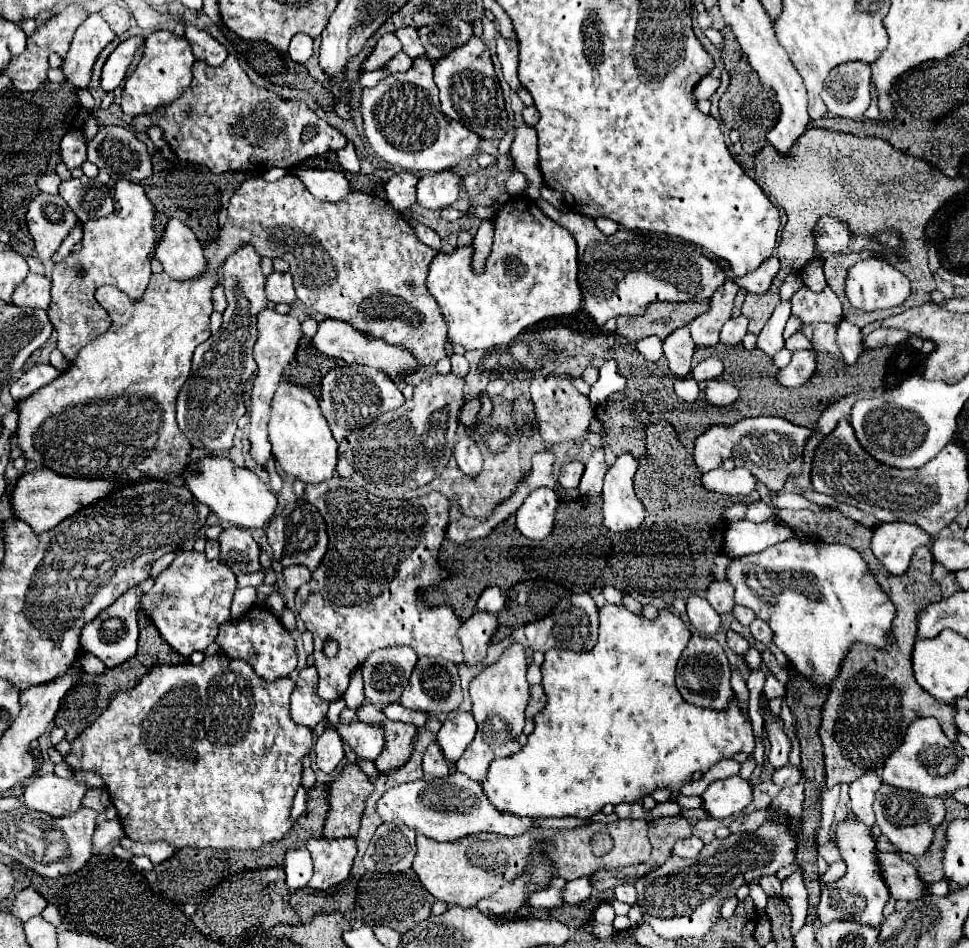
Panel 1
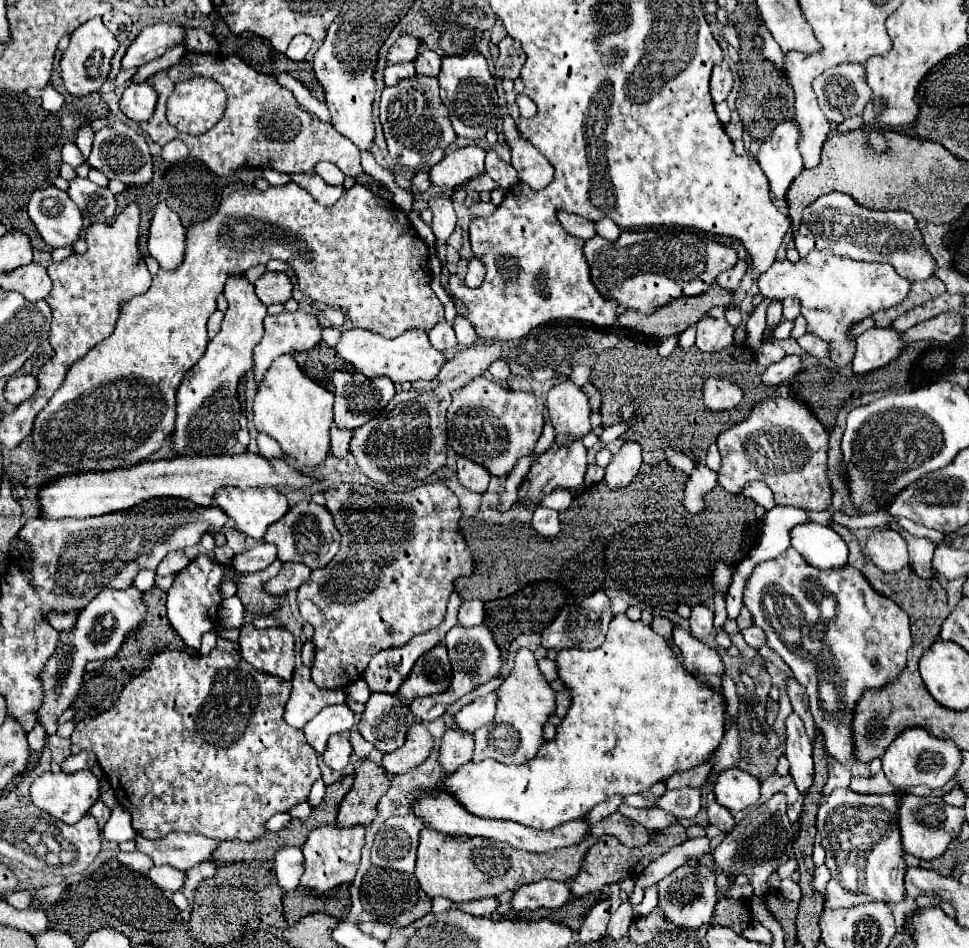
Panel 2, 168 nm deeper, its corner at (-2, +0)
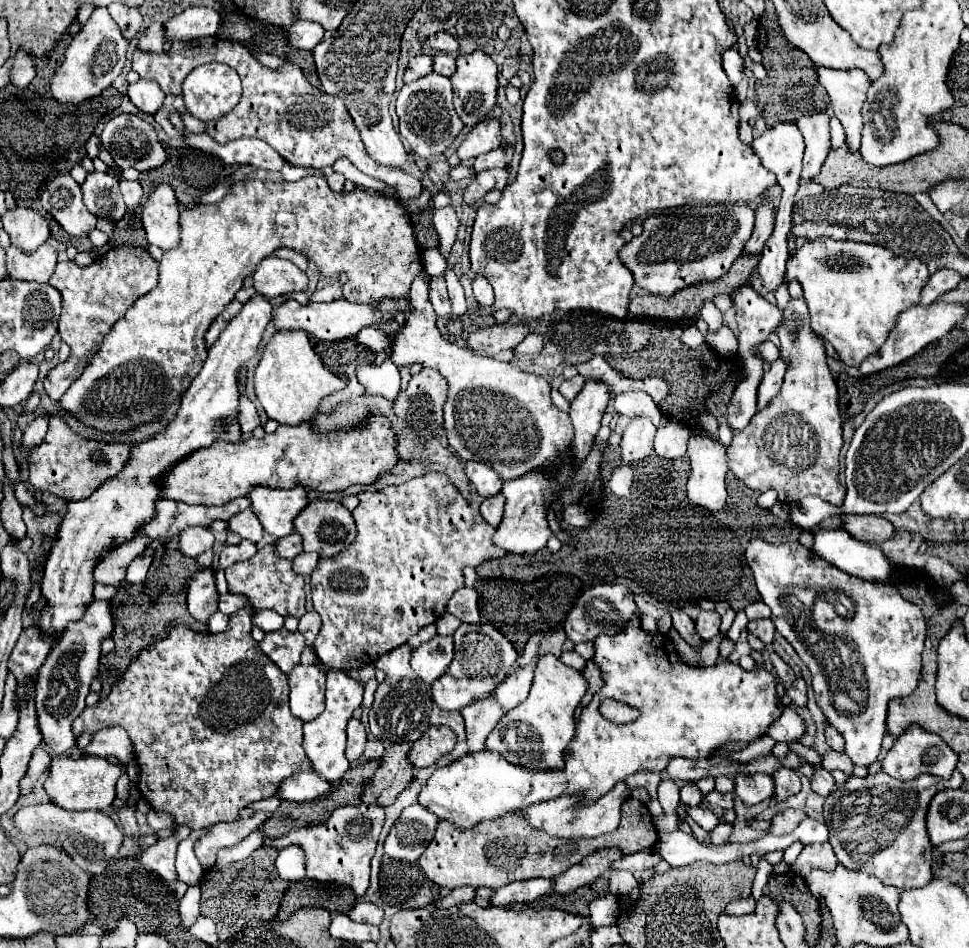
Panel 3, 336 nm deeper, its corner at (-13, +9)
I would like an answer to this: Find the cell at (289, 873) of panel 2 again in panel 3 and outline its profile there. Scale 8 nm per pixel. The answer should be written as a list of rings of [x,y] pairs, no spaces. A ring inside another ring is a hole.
[[[288,845],[278,853],[278,861],[276,861],[276,869],[278,875],[284,881],[300,881],[306,877],[304,871],[304,851],[298,845]]]

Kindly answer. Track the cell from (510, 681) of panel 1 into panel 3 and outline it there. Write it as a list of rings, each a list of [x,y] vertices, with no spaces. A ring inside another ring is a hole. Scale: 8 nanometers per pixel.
[[[538,655],[534,679],[526,701],[504,713],[486,739],[486,749],[502,753],[514,765],[546,769],[562,765],[562,755],[574,737],[574,711],[586,693],[586,681],[580,671],[566,667],[556,655]]]

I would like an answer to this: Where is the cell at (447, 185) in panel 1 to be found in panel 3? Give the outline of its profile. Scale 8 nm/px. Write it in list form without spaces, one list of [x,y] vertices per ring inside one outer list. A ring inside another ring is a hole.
[[[486,119],[482,123],[478,123],[466,135],[466,139],[456,149],[456,155],[460,161],[468,161],[478,155],[490,153],[498,147],[500,147],[500,123],[496,119]]]

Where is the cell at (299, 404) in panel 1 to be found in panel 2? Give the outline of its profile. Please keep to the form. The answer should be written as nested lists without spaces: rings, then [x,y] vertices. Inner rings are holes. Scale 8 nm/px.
[[[283,354],[273,360],[271,368],[267,368],[263,380],[257,386],[257,394],[253,398],[253,424],[259,432],[273,436],[281,450],[287,456],[297,458],[301,464],[321,464],[329,452],[329,426],[333,422],[333,392],[325,390],[317,382],[313,382],[295,362],[291,354]]]

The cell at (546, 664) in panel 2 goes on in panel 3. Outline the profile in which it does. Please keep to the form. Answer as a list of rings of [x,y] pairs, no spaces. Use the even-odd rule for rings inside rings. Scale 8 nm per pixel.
[[[574,651],[562,653],[562,655],[560,655],[560,661],[562,661],[562,663],[566,663],[568,667],[572,667],[572,669],[578,669],[578,671],[586,665],[586,661],[584,661],[578,653],[574,653]]]

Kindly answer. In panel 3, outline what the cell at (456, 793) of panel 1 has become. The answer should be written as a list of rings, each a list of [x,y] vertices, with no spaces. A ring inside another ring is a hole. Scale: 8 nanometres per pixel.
[[[618,783],[618,787],[608,791],[608,795],[598,799],[598,803],[590,803],[590,807],[582,807],[582,811],[570,811],[570,799],[554,799],[554,803],[538,803],[538,807],[526,807],[520,811],[520,815],[526,819],[526,823],[532,829],[544,831],[552,837],[570,837],[570,839],[600,837],[618,827],[620,805],[628,797],[630,797],[630,789],[624,783]]]

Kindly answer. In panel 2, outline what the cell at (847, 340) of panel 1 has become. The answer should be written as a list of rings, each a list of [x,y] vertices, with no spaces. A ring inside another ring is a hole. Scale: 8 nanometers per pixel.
[[[871,328],[857,338],[853,372],[867,374],[879,370],[895,360],[905,348],[907,342],[901,340],[901,332],[893,328]]]

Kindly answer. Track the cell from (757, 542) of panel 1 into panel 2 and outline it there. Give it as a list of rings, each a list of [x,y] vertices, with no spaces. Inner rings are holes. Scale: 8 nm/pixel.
[[[815,522],[795,526],[791,530],[791,546],[807,560],[807,564],[827,570],[847,566],[847,544],[829,526]]]

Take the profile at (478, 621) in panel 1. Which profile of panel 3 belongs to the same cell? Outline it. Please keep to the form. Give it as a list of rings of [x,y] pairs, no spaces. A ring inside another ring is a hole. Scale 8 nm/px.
[[[462,623],[454,633],[454,661],[450,671],[438,679],[438,683],[432,683],[432,699],[438,703],[440,709],[462,709],[476,699],[490,697],[494,693],[494,687],[512,671],[514,661],[518,659],[516,649],[512,643],[492,625],[468,625]]]

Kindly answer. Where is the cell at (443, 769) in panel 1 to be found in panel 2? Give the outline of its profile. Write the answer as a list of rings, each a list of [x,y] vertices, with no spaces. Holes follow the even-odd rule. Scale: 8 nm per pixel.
[[[447,728],[441,744],[441,766],[447,774],[467,764],[473,756],[473,734],[459,732],[459,728]]]

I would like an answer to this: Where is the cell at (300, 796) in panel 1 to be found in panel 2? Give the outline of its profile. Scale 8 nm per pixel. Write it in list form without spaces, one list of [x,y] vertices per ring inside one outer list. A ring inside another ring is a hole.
[[[277,813],[273,817],[271,817],[265,824],[265,828],[267,831],[277,832],[289,825],[292,817],[289,813]]]

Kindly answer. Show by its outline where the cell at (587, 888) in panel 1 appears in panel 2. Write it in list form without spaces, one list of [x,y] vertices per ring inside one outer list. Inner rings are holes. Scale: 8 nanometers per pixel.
[[[539,880],[523,884],[513,890],[511,908],[513,910],[537,910],[537,908],[561,908],[571,896],[571,890],[565,882],[557,880]]]

